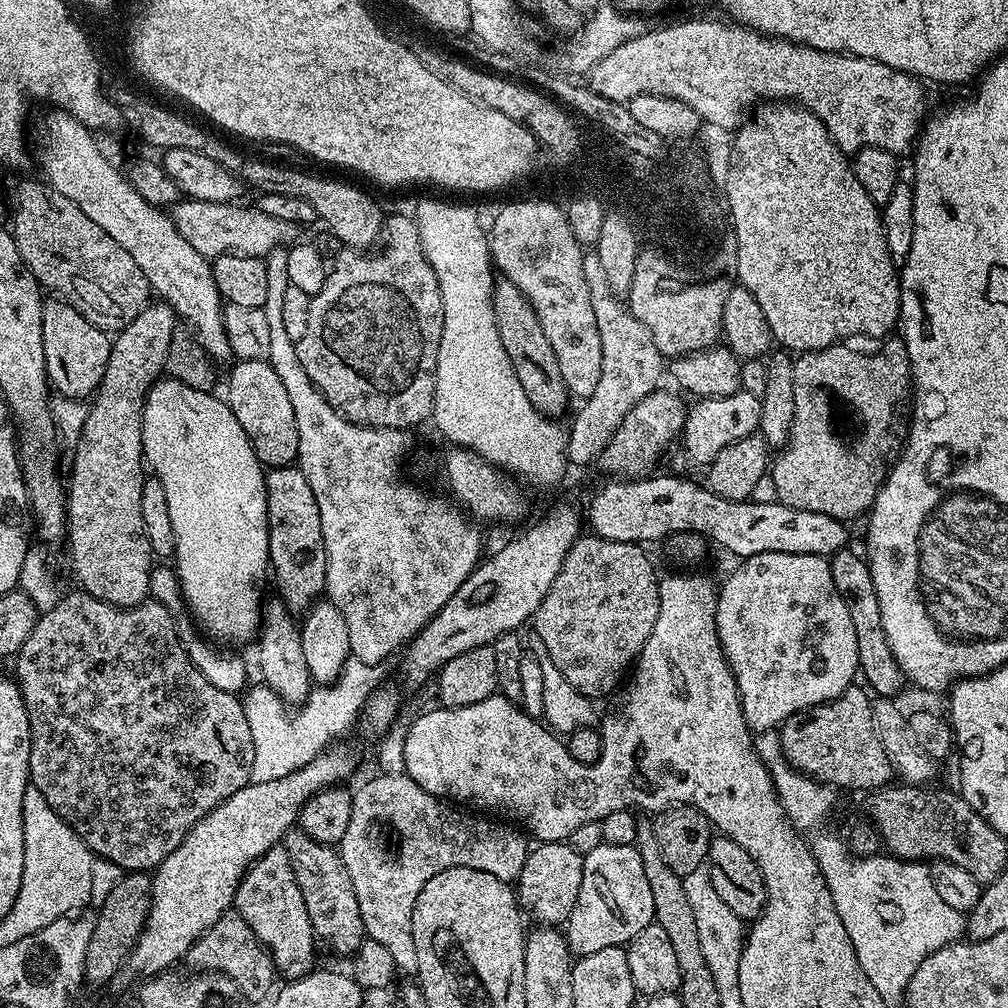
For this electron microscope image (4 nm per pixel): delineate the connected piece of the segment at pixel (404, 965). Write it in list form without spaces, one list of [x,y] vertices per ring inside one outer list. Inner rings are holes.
[[[406,774],[379,775],[353,791],[350,821],[339,842],[338,851],[343,858],[343,864],[350,870],[351,880],[355,883],[355,896],[358,898],[367,939],[382,942],[401,973],[415,974],[418,970],[418,950],[414,950],[412,915],[414,902],[422,886],[426,886],[426,882],[430,882],[434,874],[454,866],[482,870],[486,874],[494,874],[494,878],[515,882],[520,878],[530,844],[515,832],[517,829],[511,823],[501,822],[496,818],[483,820],[480,817],[483,815],[473,814],[468,810],[464,810],[464,813],[455,812],[452,809],[455,807],[445,806],[437,797],[422,790]]]

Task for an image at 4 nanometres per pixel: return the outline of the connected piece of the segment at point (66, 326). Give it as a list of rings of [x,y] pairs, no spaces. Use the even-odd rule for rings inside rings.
[[[48,298],[42,310],[42,346],[46,354],[48,383],[65,400],[87,401],[99,388],[110,362],[112,340],[71,304]]]

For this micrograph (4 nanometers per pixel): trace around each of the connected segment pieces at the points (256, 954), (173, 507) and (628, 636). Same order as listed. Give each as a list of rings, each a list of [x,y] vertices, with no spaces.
[[[234,910],[225,912],[222,918],[218,918],[218,922],[214,922],[214,926],[210,926],[210,930],[196,939],[186,960],[193,964],[193,969],[220,972],[228,976],[242,989],[245,998],[253,1002],[259,1002],[268,991],[273,991],[272,979],[278,976],[272,964],[272,955],[258,942],[254,930],[250,930],[250,926],[246,926],[246,922]]]
[[[161,378],[152,385],[144,398],[144,425],[142,426],[142,438],[144,439],[144,458],[151,475],[161,480],[166,490],[166,503],[170,512],[170,523],[174,532],[174,571],[176,579],[180,582],[180,594],[186,608],[192,611],[191,619],[198,625],[199,631],[209,641],[224,646],[227,640],[232,642],[251,643],[257,639],[260,630],[260,618],[266,599],[264,583],[270,580],[270,561],[268,558],[268,495],[264,485],[266,475],[265,465],[254,454],[254,446],[250,446],[250,438],[238,418],[230,410],[230,406],[223,399],[220,400],[212,392],[194,390],[182,382],[171,378]]]
[[[595,534],[581,535],[580,539],[572,544],[572,548],[566,554],[566,558],[562,562],[562,570],[558,570],[558,578],[554,578],[554,586],[550,586],[550,590],[546,590],[546,598],[542,598],[542,606],[538,606],[536,611],[534,625],[536,624],[536,636],[540,639],[541,646],[544,647],[543,651],[554,662],[554,666],[558,666],[562,678],[566,678],[566,682],[570,682],[570,686],[574,686],[574,690],[578,690],[583,696],[597,698],[596,696],[604,696],[607,692],[614,691],[613,693],[615,693],[617,691],[616,679],[624,671],[627,673],[633,667],[636,657],[646,646],[646,638],[650,638],[650,634],[654,630],[654,622],[658,622],[660,580],[658,575],[656,576],[655,570],[652,569],[647,554],[640,548],[643,547],[636,542],[614,542]]]

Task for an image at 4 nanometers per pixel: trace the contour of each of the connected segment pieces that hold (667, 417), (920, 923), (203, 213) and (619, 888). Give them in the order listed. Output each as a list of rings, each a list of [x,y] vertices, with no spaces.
[[[657,390],[649,394],[649,396],[646,396],[642,398],[638,403],[632,407],[630,412],[626,414],[624,418],[622,418],[622,422],[618,426],[616,432],[612,437],[610,438],[610,442],[604,447],[602,450],[602,454],[600,455],[599,461],[598,461],[598,467],[601,468],[602,471],[608,472],[604,474],[611,474],[613,477],[616,478],[644,478],[647,477],[649,474],[655,473],[657,471],[656,463],[659,462],[660,459],[664,456],[664,451],[667,450],[668,447],[671,446],[672,443],[677,443],[678,437],[683,433],[684,431],[684,417],[686,415],[686,404],[683,404],[682,401],[679,400],[678,397],[675,396],[672,392],[663,392],[663,390]]]
[[[832,832],[814,833],[810,847],[834,898],[838,918],[842,918],[850,942],[854,942],[860,969],[889,1006],[899,1005],[914,970],[934,950],[957,943],[965,935],[965,913],[942,902],[938,890],[934,890],[927,863],[897,860],[891,854],[857,858],[849,852],[847,843],[836,840]]]
[[[184,198],[180,203],[172,205],[170,215],[176,223],[178,234],[182,234],[182,238],[186,238],[186,242],[190,242],[190,246],[194,246],[198,254],[209,258],[226,254],[268,258],[275,253],[272,252],[275,248],[283,249],[289,242],[297,239],[297,225],[282,222],[282,218],[266,214],[258,206],[243,208],[240,202],[219,204]]]
[[[599,844],[594,850],[583,853],[582,886],[578,886],[578,902],[574,902],[574,910],[566,921],[568,948],[573,957],[589,956],[598,950],[627,946],[632,939],[646,926],[650,926],[656,918],[654,914],[654,897],[650,890],[650,882],[646,878],[646,869],[642,866],[642,854],[638,854],[635,844],[630,846],[614,846]]]

